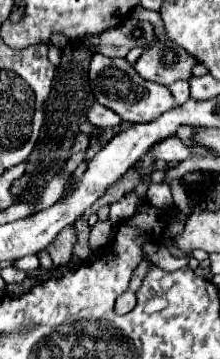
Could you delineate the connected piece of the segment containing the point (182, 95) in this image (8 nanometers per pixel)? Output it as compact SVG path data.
M177 81L169 89L171 89L177 105L181 105L181 103L185 103L189 99L189 81Z

